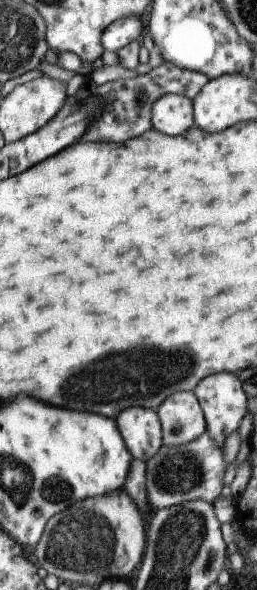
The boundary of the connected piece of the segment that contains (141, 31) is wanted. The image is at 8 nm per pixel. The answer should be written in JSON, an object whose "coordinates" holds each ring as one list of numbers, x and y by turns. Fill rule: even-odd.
{"coordinates":[[126,16,115,20,101,35,104,50,118,52,132,41,141,41,146,31,144,16]]}

